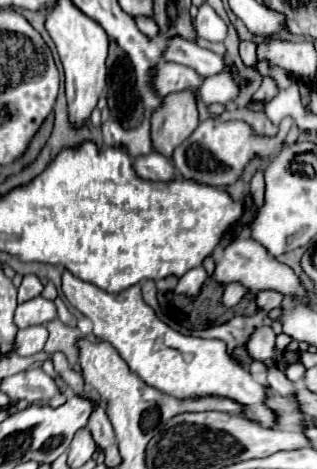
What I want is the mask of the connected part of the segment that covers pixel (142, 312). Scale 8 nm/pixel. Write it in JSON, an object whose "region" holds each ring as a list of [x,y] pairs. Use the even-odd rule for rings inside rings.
{"region":[[[63,270],[61,280],[63,280],[61,290],[65,298],[93,322],[93,336],[99,340],[107,340],[129,364],[131,372],[143,378],[149,386],[181,400],[201,396],[229,398],[235,400],[237,404],[243,404],[243,412],[239,416],[263,424],[265,428],[277,426],[275,412],[267,406],[265,386],[259,384],[235,360],[231,360],[225,342],[185,336],[169,328],[155,316],[153,308],[143,302],[139,284],[123,292],[109,294],[101,288],[95,288],[95,284],[79,280],[67,270]]]}

